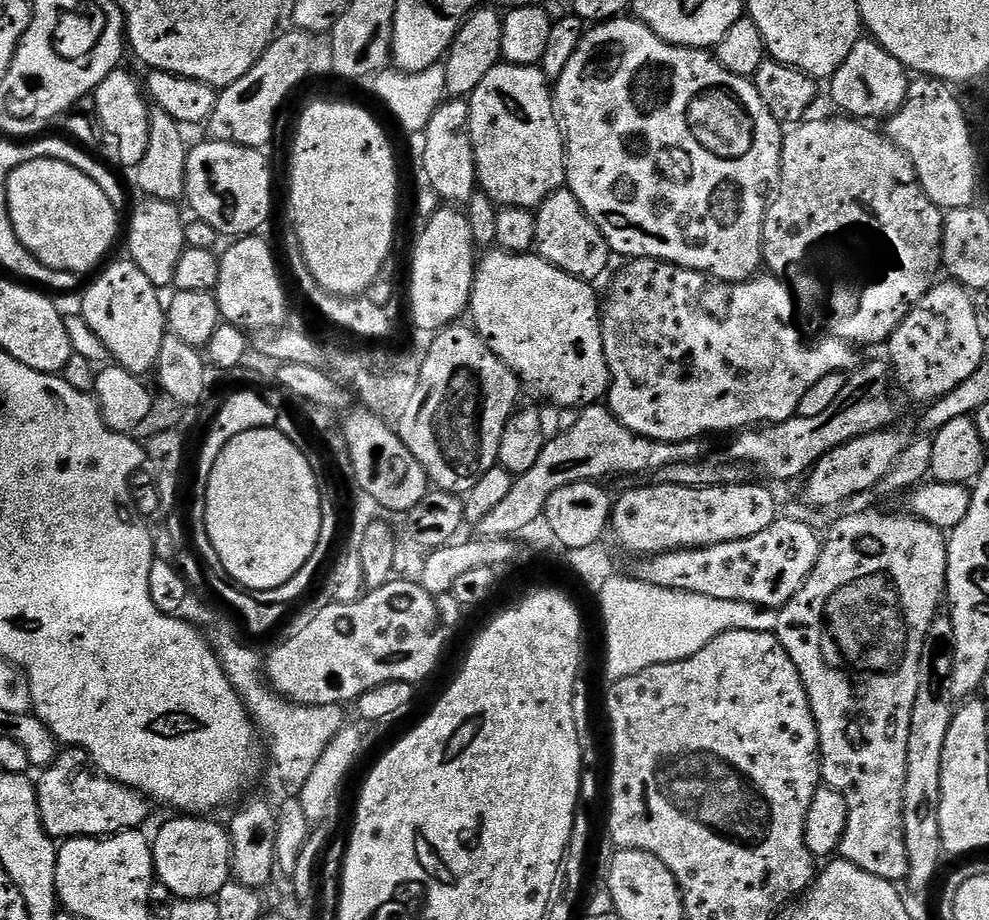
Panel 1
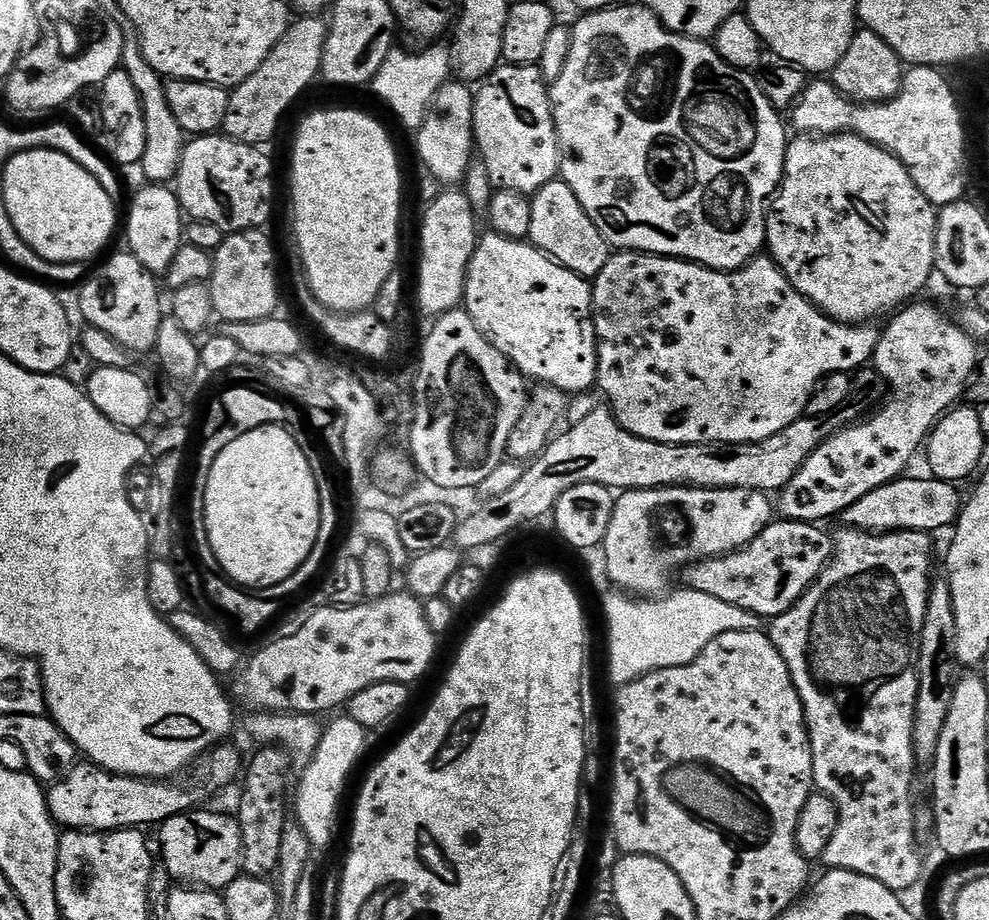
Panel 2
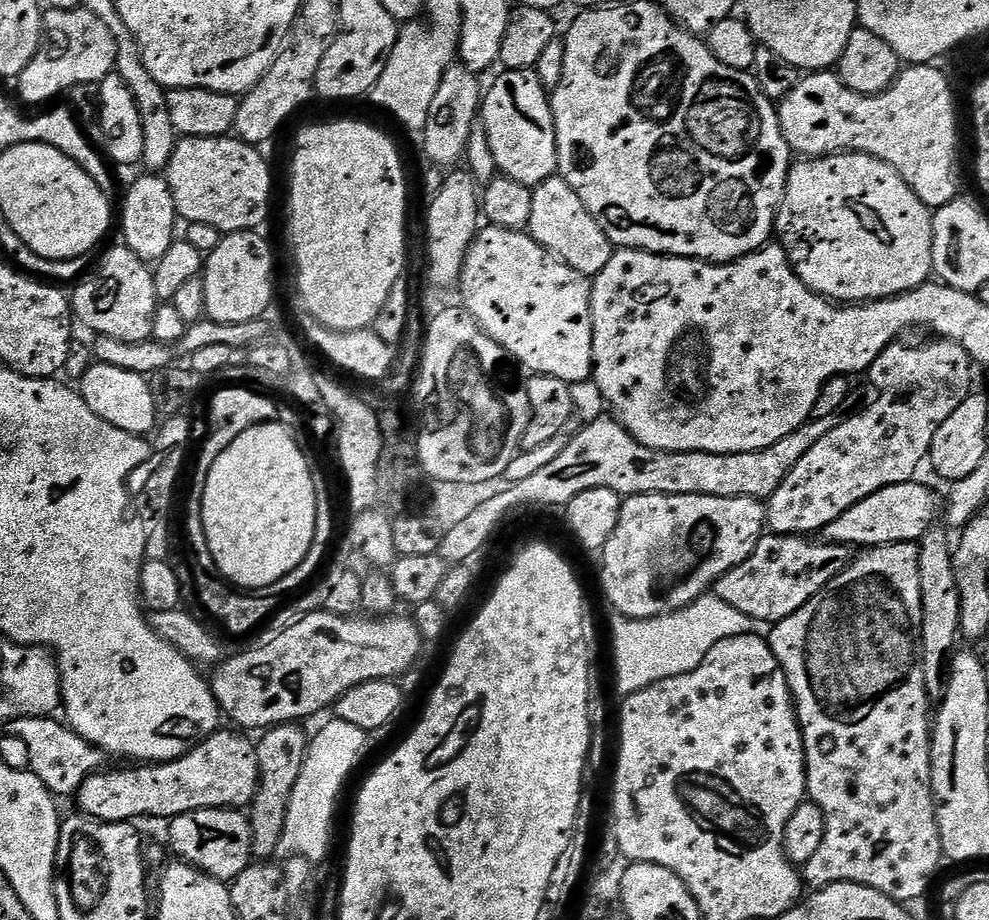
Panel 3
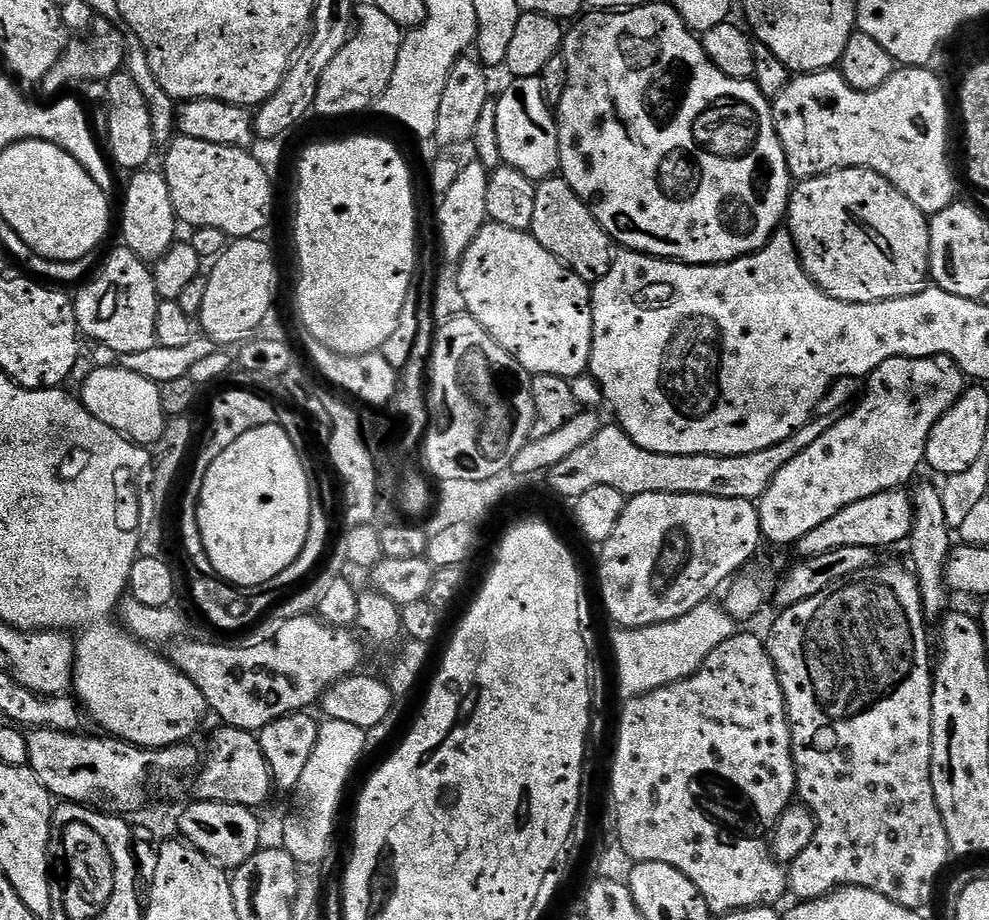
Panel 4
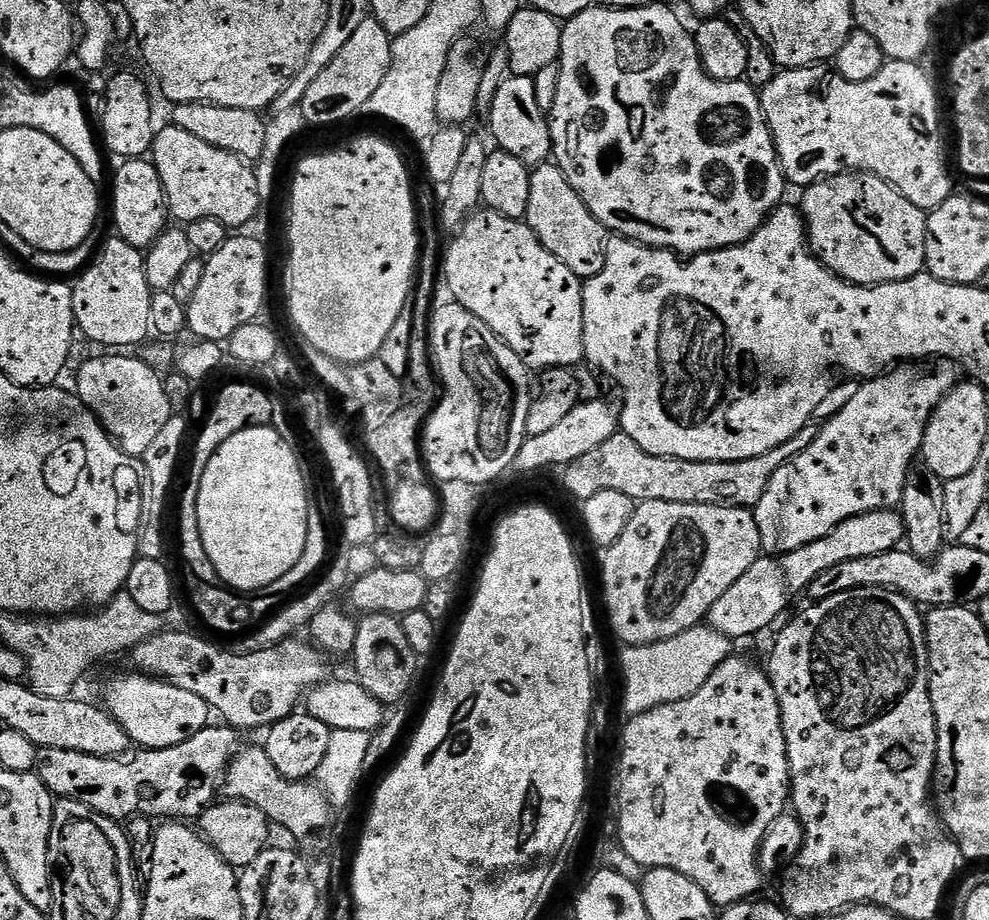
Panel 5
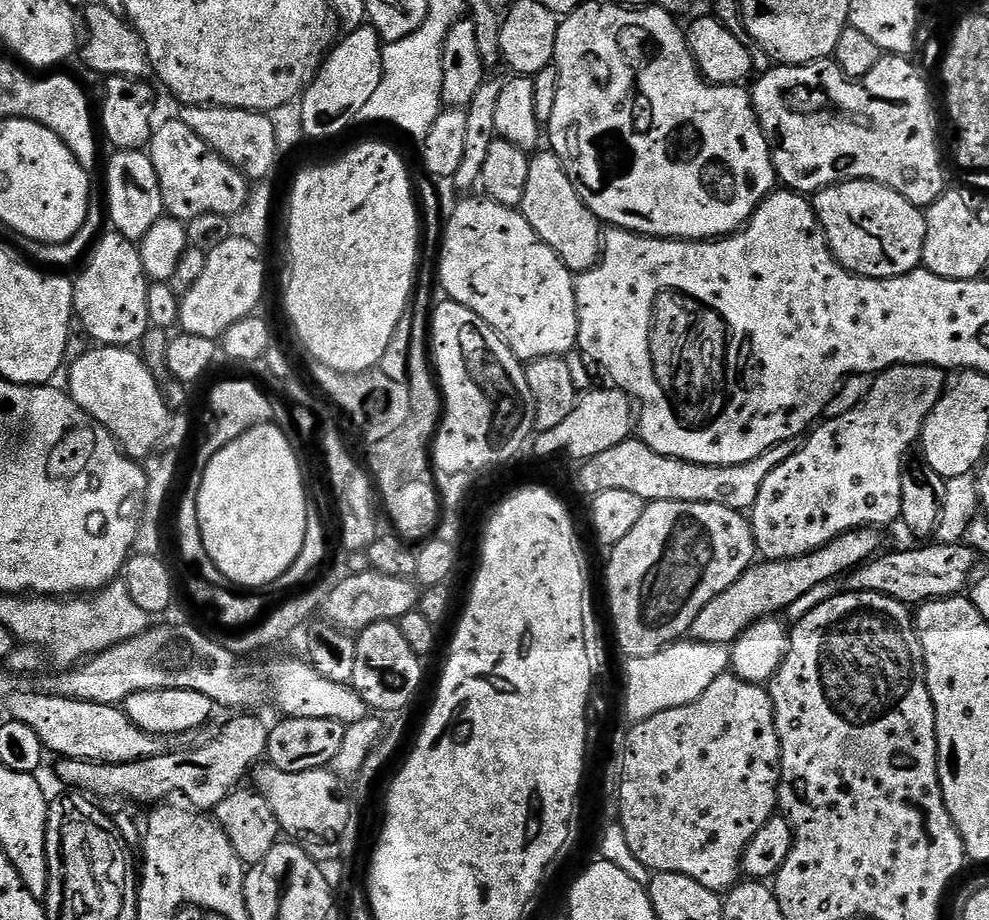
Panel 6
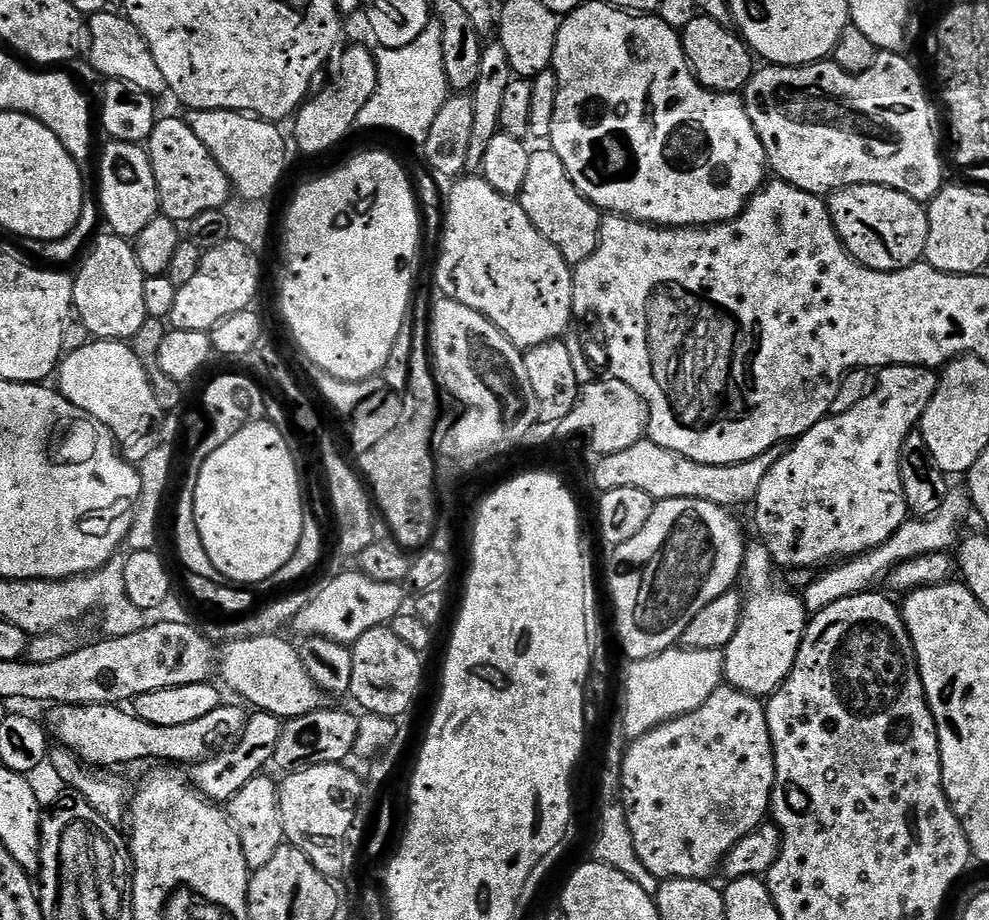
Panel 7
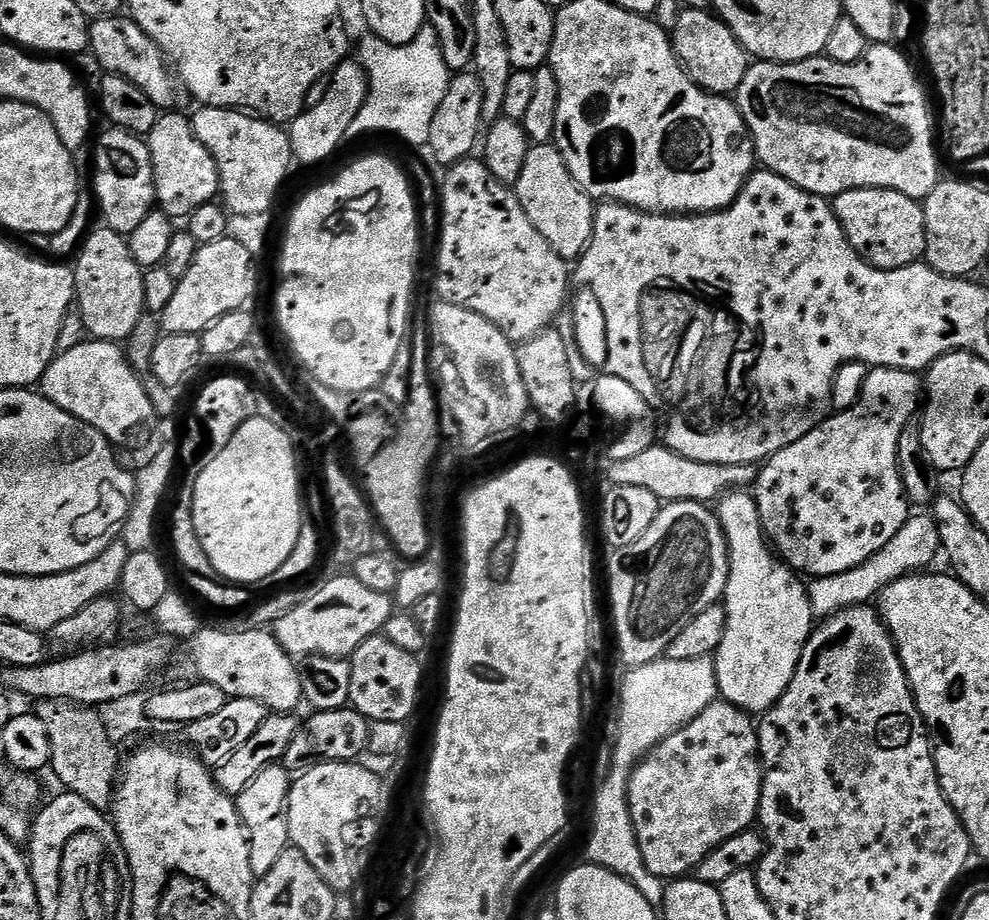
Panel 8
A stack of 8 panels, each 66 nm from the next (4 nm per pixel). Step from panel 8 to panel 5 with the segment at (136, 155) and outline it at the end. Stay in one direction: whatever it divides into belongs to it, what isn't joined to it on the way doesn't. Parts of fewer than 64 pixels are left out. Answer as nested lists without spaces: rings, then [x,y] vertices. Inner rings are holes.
[[[151,159],[124,160],[121,165],[121,168],[116,172],[116,181],[112,184],[112,216],[116,219],[115,235],[119,239],[125,240],[130,246],[147,250],[163,234],[170,220],[170,213],[164,199],[164,187],[158,178],[158,170]]]

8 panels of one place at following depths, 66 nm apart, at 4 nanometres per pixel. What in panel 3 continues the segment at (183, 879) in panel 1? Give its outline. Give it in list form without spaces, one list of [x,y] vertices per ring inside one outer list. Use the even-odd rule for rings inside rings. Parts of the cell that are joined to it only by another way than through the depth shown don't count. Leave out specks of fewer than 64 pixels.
[[[199,808],[181,816],[173,816],[168,828],[171,851],[176,851],[181,861],[213,876],[216,880],[231,882],[253,863],[252,831],[247,815],[234,808]]]

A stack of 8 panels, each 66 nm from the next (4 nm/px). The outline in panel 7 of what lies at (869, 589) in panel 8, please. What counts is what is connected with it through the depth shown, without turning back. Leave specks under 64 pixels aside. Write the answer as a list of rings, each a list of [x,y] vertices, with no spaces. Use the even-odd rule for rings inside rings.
[[[956,490],[951,491],[945,502],[943,502],[939,511],[935,516],[930,519],[922,518],[912,518],[904,522],[902,527],[899,527],[894,534],[887,539],[882,546],[878,548],[873,548],[868,552],[864,552],[861,556],[851,557],[838,565],[835,565],[834,568],[822,576],[817,575],[811,584],[809,584],[802,594],[802,599],[804,601],[805,611],[809,615],[816,615],[826,608],[826,606],[833,605],[834,602],[841,601],[842,598],[852,597],[854,594],[871,591],[877,584],[875,584],[879,579],[880,581],[887,575],[887,572],[896,565],[900,565],[904,561],[913,560],[916,557],[922,557],[930,553],[938,552],[948,552],[950,549],[953,549],[960,538],[960,533],[958,534],[957,528],[962,521],[967,512],[970,512],[969,501],[963,496],[963,493],[958,493]]]

